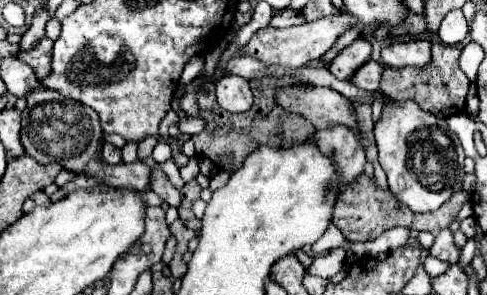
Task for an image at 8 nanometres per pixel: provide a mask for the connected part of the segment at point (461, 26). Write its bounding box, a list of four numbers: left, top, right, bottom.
[443,10,469,44]

